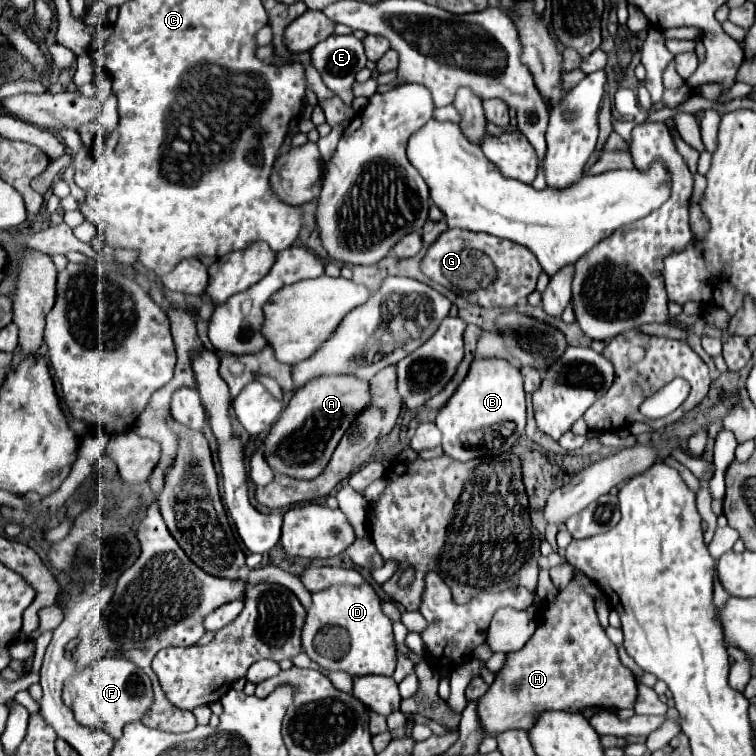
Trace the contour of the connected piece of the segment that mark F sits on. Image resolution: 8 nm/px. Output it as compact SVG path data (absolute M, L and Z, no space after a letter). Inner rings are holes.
M104 657L92 667L78 671L72 677L72 685L76 693L72 703L76 721L82 727L104 731L112 739L120 739L120 733L126 723L140 721L148 713L148 707L152 705L154 699L150 677L128 659Z

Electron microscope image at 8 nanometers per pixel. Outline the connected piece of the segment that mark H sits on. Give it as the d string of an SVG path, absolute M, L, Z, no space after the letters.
M574 579L570 585L556 595L554 603L544 605L540 627L532 635L532 639L516 653L508 653L504 669L496 675L494 683L486 691L484 697L478 699L478 715L480 725L488 731L490 737L496 737L508 729L528 729L532 727L538 711L558 709L558 711L580 711L582 707L598 707L598 709L630 709L636 703L638 687L632 671L622 665L614 643L606 637L604 629L598 623L598 615L594 609L594 599L582 589L582 585Z

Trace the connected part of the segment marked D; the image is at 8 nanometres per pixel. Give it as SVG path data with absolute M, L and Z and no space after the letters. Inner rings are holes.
M334 585L326 591L312 595L312 607L302 629L302 647L312 661L330 669L346 671L352 677L362 675L392 675L396 669L396 643L392 635L392 623L380 609L380 597L368 585ZM326 627L338 627L348 635L348 647L324 649L320 639Z

